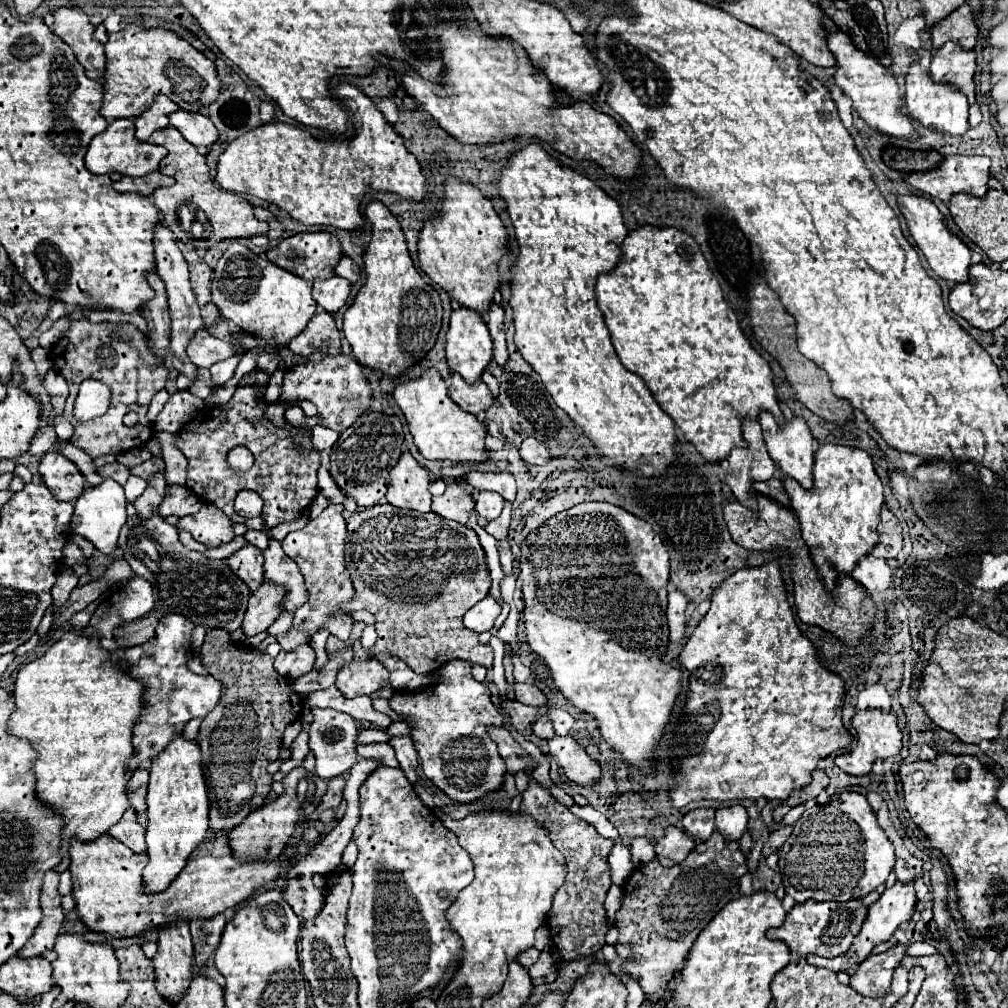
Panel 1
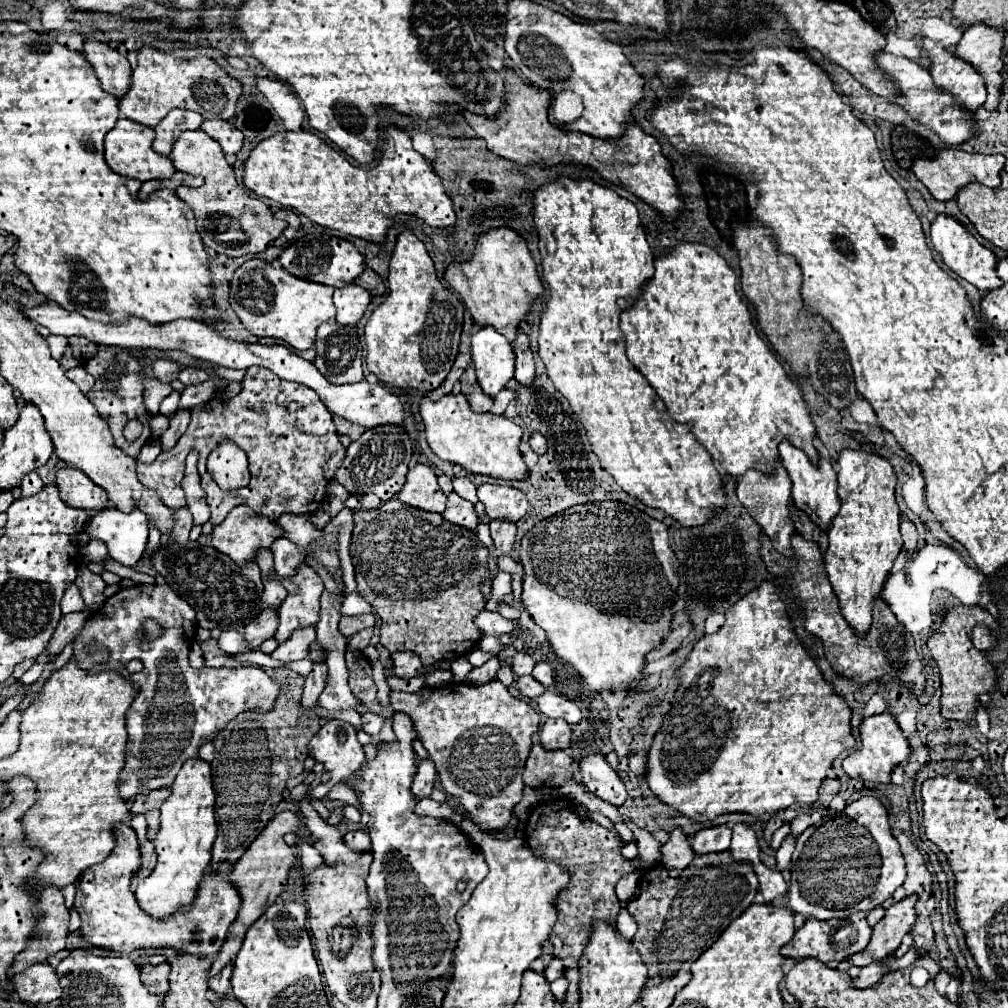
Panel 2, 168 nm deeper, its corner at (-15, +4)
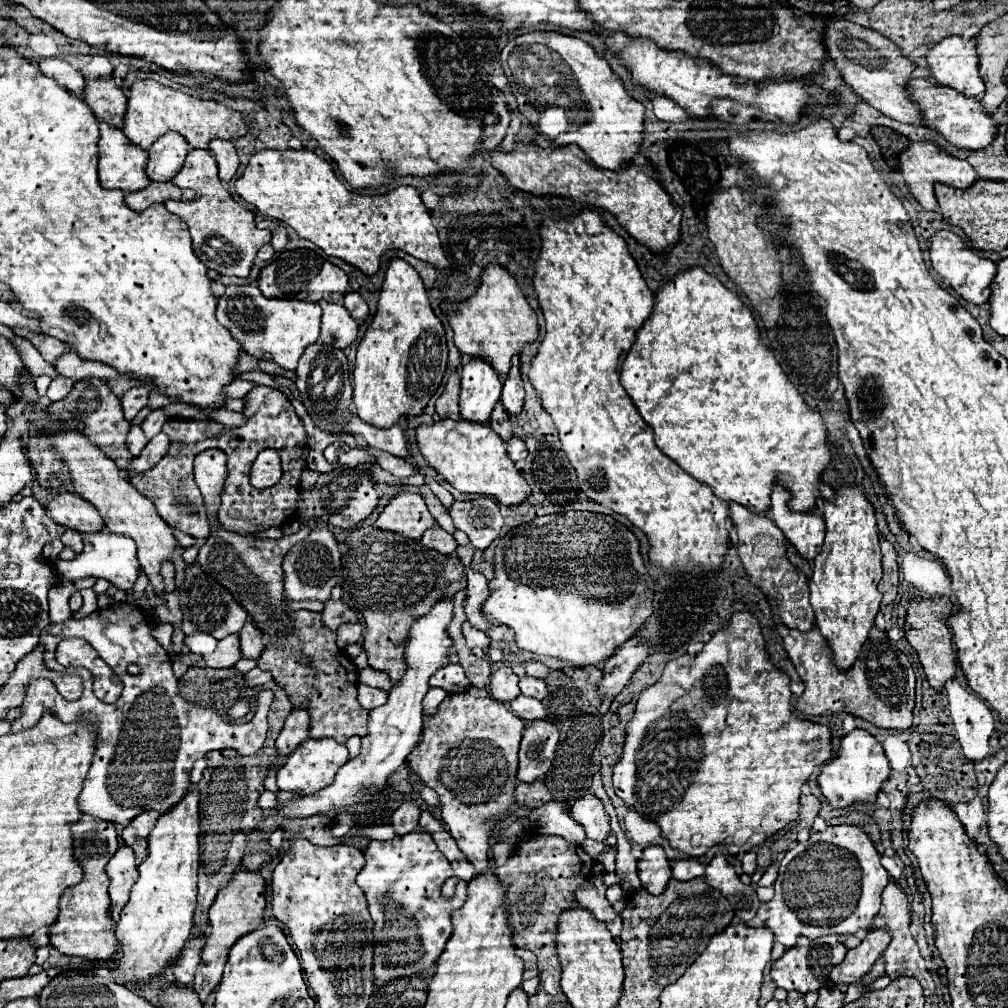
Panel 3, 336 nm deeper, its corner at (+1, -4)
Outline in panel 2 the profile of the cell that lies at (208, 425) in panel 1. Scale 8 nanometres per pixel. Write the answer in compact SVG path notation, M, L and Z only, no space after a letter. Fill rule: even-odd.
M252 366L246 370L246 376L242 380L242 392L238 396L230 400L214 398L206 404L194 406L188 430L176 442L176 446L172 450L160 452L160 456L152 464L138 464L138 480L142 482L142 486L156 492L160 500L172 508L180 508L180 468L174 466L174 458L184 458L184 450L188 450L187 455L192 450L200 452L198 472L200 472L202 490L206 492L206 502L212 510L212 516L210 516L212 524L220 524L228 514L228 506L238 506L238 504L250 506L254 512L266 516L272 522L276 522L282 514L312 514L326 500L326 486L334 478L336 470L346 458L346 448L342 446L340 434L336 432L332 416L328 408L324 406L324 402L320 400L320 396L308 386L300 386L296 382L286 382L286 380L276 378L272 370L264 370L262 366ZM224 440L234 442L238 448L242 448L248 454L250 476L252 476L248 486L230 490L230 492L218 488L218 484L206 472L208 454L216 446L220 446Z

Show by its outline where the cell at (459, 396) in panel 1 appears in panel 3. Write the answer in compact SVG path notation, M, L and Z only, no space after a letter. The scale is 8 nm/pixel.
M452 372L450 378L448 378L448 384L444 388L444 394L436 400L436 414L440 418L460 420L458 394L460 394L460 374L458 372Z

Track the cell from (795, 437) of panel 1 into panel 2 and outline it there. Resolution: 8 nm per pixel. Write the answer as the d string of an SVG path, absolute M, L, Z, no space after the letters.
M790 440L780 442L780 458L784 462L784 468L790 474L792 480L792 500L796 508L804 510L822 530L830 526L830 518L834 518L840 510L840 498L838 498L838 482L836 482L836 470L830 460L826 460L822 454L816 462L812 462L804 450L796 448Z

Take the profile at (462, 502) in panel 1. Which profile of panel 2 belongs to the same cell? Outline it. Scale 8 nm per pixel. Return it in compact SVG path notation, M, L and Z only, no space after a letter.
M456 492L448 494L448 506L442 512L442 516L452 524L460 524L460 526L470 528L470 530L476 530L476 526L478 526L478 514L476 514L474 504L464 500Z

